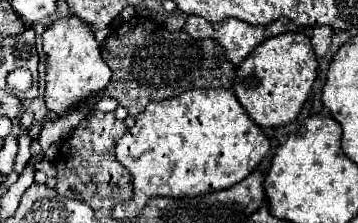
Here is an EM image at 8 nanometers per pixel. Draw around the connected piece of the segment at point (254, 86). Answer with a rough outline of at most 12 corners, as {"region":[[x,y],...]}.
{"region":[[285,32],[237,68],[259,126],[285,126],[317,76],[309,36]]}

